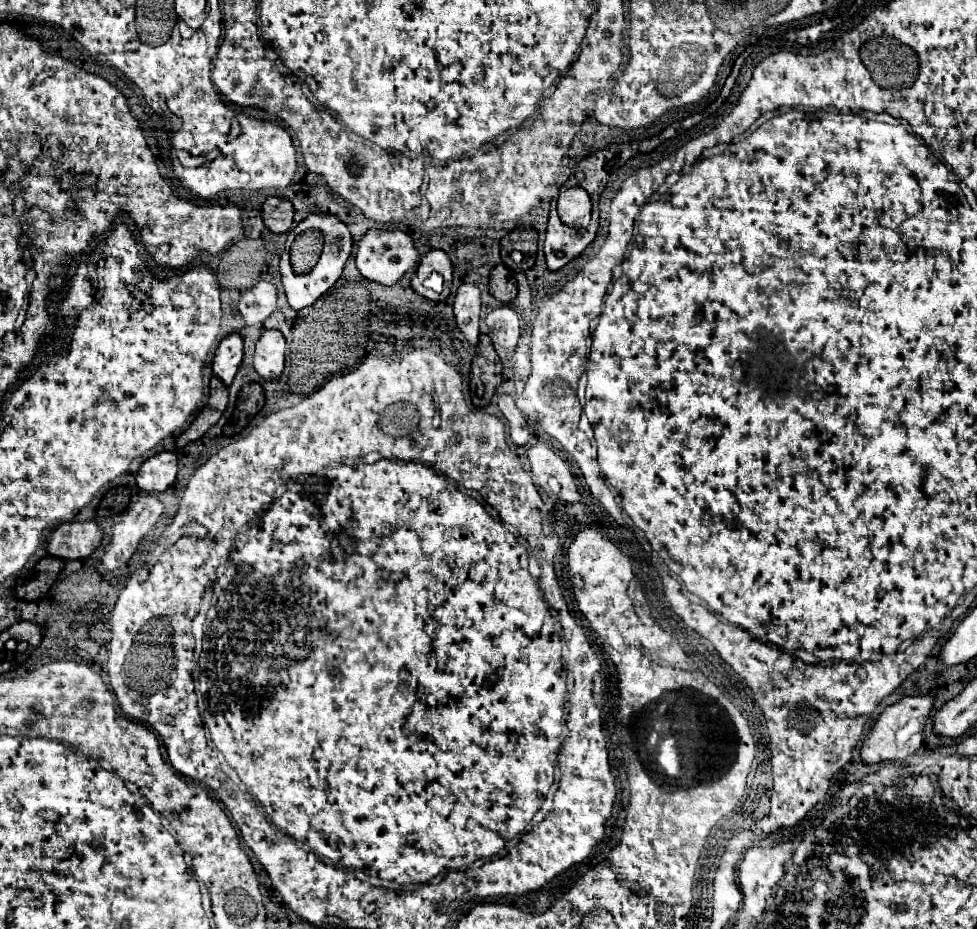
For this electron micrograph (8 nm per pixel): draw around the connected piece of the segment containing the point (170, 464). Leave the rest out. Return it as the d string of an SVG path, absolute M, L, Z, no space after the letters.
M164 450L148 458L136 476L136 482L146 492L164 492L168 490L178 474L178 452Z

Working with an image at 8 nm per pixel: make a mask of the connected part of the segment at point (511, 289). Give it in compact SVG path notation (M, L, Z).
M504 264L494 266L494 270L490 272L490 294L504 304L510 304L518 294L516 278Z

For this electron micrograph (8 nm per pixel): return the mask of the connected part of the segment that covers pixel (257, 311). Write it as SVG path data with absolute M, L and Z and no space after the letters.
M268 280L258 282L242 294L238 310L244 322L248 322L250 326L262 324L276 310L276 286Z

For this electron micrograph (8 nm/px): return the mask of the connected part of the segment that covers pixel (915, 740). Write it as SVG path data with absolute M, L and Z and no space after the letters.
M922 694L922 696L906 696L902 700L898 700L896 704L888 706L878 722L874 724L874 728L870 730L868 738L862 744L862 762L866 764L874 764L874 762L902 762L904 758L908 758L910 754L914 754L924 740L924 726L926 720L930 718L930 712L934 708L936 696L932 694Z

